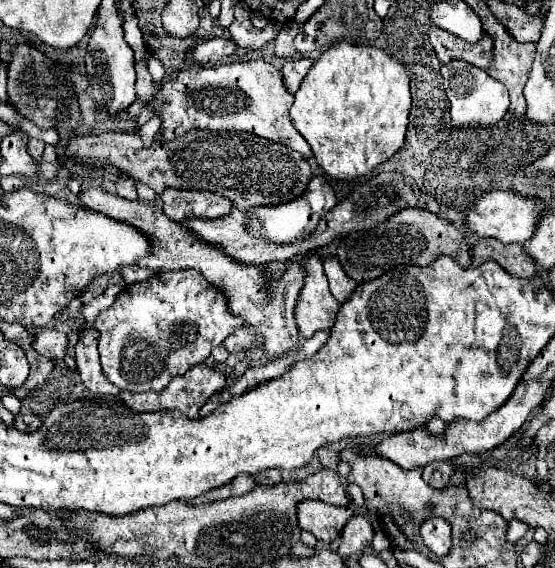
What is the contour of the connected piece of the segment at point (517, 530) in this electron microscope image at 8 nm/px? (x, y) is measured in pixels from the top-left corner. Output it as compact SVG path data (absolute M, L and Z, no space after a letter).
M511 521L511 523L509 523L507 537L509 537L509 541L511 541L511 543L517 543L517 541L519 541L519 537L523 537L523 535L525 535L525 531L529 531L529 529L531 529L531 527L529 527L529 525L525 525L525 523Z

